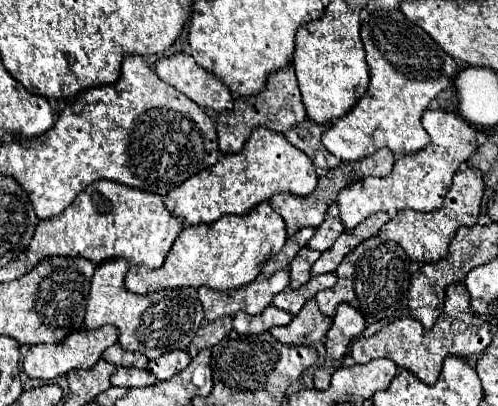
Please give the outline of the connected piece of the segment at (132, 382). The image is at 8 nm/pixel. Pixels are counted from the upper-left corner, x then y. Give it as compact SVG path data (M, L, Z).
M117 368L117 372L111 376L113 386L125 386L125 388L151 386L155 382L157 378L149 370L141 370L141 368Z

